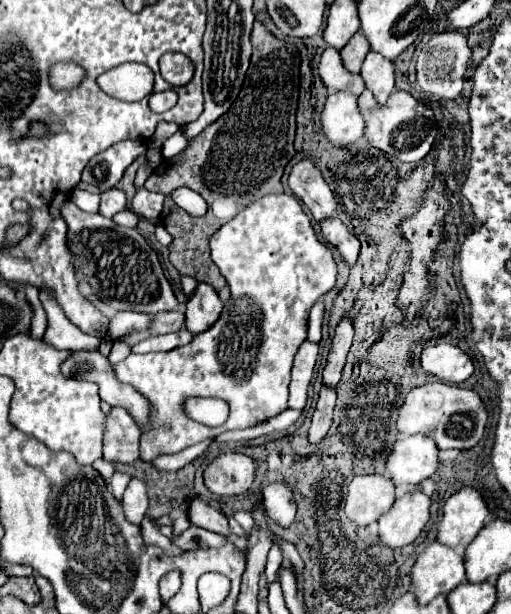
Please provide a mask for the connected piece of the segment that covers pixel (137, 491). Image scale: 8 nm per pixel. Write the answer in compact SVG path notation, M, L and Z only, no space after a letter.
M131 480L125 494L123 494L123 514L125 514L127 522L139 526L143 516L145 516L145 510L147 510L145 482Z

